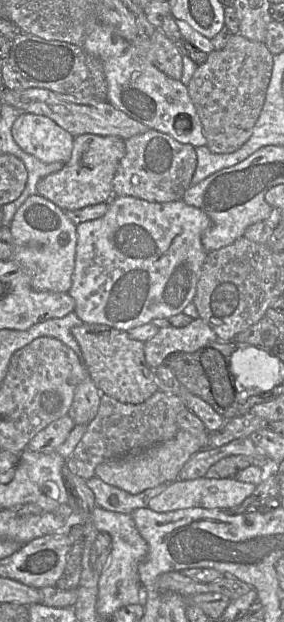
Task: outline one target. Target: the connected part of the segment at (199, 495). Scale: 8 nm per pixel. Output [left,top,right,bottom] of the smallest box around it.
[148,477,256,512]

